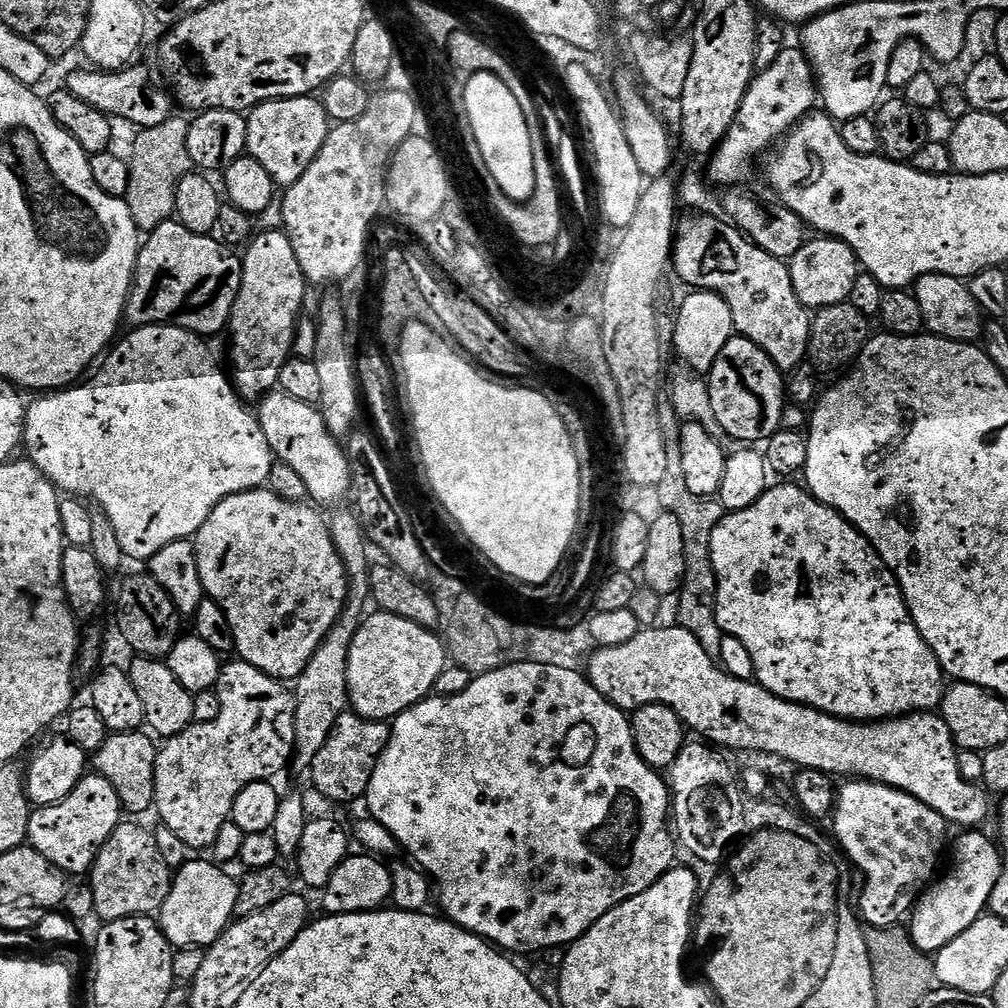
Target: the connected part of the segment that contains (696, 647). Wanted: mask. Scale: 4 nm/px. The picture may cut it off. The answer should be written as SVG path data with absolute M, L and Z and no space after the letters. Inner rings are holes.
M657 626L654 628L645 628L638 633L634 638L630 638L630 642L622 642L622 646L610 646L609 648L596 648L592 655L586 661L586 675L590 683L594 686L594 690L598 690L598 694L602 694L616 708L620 708L626 714L631 714L638 711L642 706L650 706L651 704L661 704L670 710L674 710L678 714L678 718L689 729L692 728L697 732L697 737L703 738L709 745L719 746L721 749L737 748L737 753L743 754L746 751L765 752L768 755L777 755L778 757L789 762L790 765L797 769L809 768L810 770L818 770L827 774L829 777L837 778L836 776L844 776L843 778L859 778L862 780L871 780L874 784L885 784L891 788L902 790L906 794L910 794L914 798L918 798L918 802L922 802L926 806L930 806L930 810L934 810L938 814L942 814L942 818L948 821L949 825L959 827L964 830L972 830L980 824L988 816L988 797L989 793L985 791L980 784L971 784L969 780L962 778L962 774L958 770L958 749L956 740L952 737L950 726L946 726L944 717L931 712L910 712L907 716L893 718L891 720L882 720L879 722L853 722L850 720L841 720L838 716L829 716L828 713L820 711L819 708L810 708L807 704L795 704L789 700L784 700L781 696L775 696L770 690L763 688L761 684L757 684L752 680L739 680L734 678L728 672L720 667L719 663L710 654L706 654L706 650L702 650L702 644L698 642L698 638L694 638L694 634L690 634L690 630L679 626L673 628L664 628L665 626Z

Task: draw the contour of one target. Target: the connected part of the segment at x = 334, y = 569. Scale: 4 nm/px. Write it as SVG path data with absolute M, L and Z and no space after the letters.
M268 487L255 488L249 492L239 492L233 496L226 497L202 522L202 526L196 532L194 543L196 546L196 557L198 558L198 574L202 574L202 586L204 587L207 599L213 600L226 614L226 622L230 622L230 630L234 634L235 655L239 659L250 662L250 666L258 666L262 674L270 674L275 680L281 682L295 681L296 677L306 670L310 658L314 658L314 650L330 634L330 630L338 622L338 618L344 613L344 606L348 603L348 575L342 566L342 558L338 558L338 550L334 550L332 535L328 529L328 520L320 517L315 512L317 509L311 503L305 502L295 504L289 500L278 498Z

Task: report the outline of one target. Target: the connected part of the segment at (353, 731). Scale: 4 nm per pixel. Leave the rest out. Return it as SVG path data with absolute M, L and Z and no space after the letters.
M351 710L343 712L338 722L334 722L334 730L330 730L326 746L322 746L322 750L318 750L318 758L314 758L310 769L313 786L336 804L348 804L359 796L360 799L367 797L370 778L391 737L392 729L387 723L367 720Z

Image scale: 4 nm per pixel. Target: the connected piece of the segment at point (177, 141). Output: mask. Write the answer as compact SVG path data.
M173 116L159 126L141 129L129 157L130 184L124 199L130 206L131 216L143 233L153 232L175 215L177 186L182 178L193 171L192 159L186 149L189 121Z

